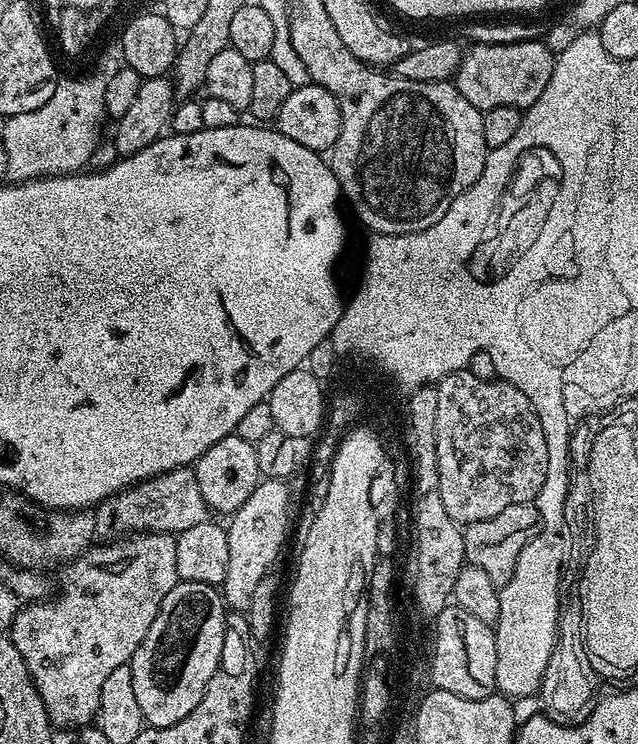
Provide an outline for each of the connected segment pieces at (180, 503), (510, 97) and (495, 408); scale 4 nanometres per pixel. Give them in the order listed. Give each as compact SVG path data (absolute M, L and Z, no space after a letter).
M191 467L175 468L161 476L149 480L141 480L139 484L131 484L120 492L97 504L94 509L96 517L96 535L101 541L111 542L137 532L167 532L179 534L190 530L190 526L207 524L210 520L210 509L206 498L202 498L202 490L198 487L198 478Z
M543 39L516 41L513 44L473 43L472 49L460 58L460 68L456 71L456 88L470 102L470 106L481 112L489 112L494 106L514 106L527 110L546 90L550 76L554 74L556 56L544 44Z
M467 370L452 372L449 376L442 377L435 387L438 390L438 486L442 486L442 503L446 505L446 514L450 514L450 518L454 518L456 524L467 526L482 522L484 519L492 519L496 514L501 514L502 510L508 506L533 503L536 495L542 490L542 482L546 482L548 451L546 450L546 434L542 430L542 422L538 422L538 414L534 410L530 398L526 398L526 394L522 394L522 390L518 390L518 386L514 386L509 380L478 378L473 372Z

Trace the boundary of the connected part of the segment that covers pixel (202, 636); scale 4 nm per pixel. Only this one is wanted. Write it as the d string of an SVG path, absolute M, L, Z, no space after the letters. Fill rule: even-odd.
M181 580L174 586L174 590L170 590L170 594L166 594L158 610L158 618L154 618L146 638L142 638L142 646L134 650L130 661L134 674L134 695L138 697L138 706L144 715L145 725L154 728L174 726L174 722L182 722L182 718L186 718L186 714L190 714L190 710L198 706L210 678L221 671L220 655L225 631L226 605L217 585Z

